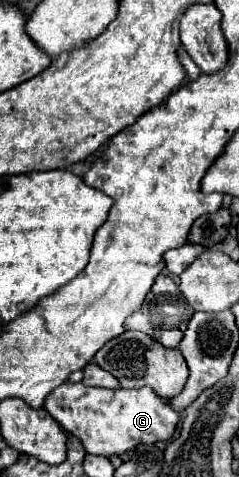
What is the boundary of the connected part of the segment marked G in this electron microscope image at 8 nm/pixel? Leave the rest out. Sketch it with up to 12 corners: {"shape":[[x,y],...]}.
{"shape":[[65,383],[47,413],[87,453],[169,441],[181,413],[153,389]]}

